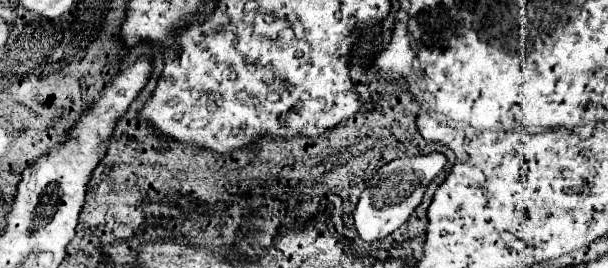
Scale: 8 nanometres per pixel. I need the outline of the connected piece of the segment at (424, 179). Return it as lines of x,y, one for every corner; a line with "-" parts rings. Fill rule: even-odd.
433,152
429,156
399,158
381,166
377,174
367,182
353,210
353,224
355,224
357,236
363,242
373,242
373,240
383,240
393,230
397,230
409,218
409,214
417,208
427,184
443,170
443,166
445,166
445,156
439,152

